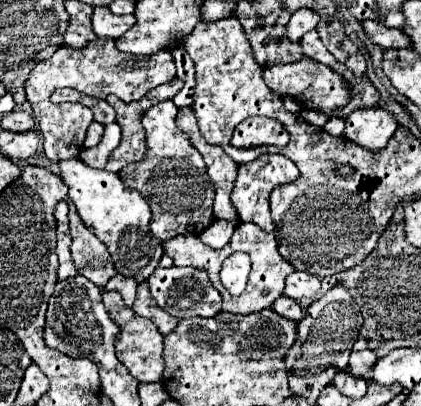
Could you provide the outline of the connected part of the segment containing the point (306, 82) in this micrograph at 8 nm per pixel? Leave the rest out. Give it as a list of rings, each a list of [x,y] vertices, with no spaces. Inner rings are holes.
[[[303,55],[295,63],[281,63],[275,67],[264,68],[263,79],[265,79],[267,87],[273,89],[277,95],[291,97],[297,103],[301,103],[301,107],[319,111],[327,117],[333,117],[335,111],[343,109],[351,101],[351,85],[339,73],[335,73],[331,67],[327,67],[319,61],[313,61],[307,55]]]

